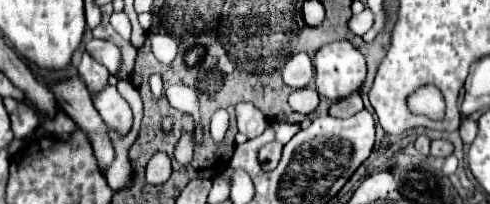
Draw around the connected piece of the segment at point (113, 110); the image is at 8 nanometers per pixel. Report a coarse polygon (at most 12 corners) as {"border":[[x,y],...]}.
{"border":[[113,85],[91,93],[105,125],[131,127],[131,109]]}

